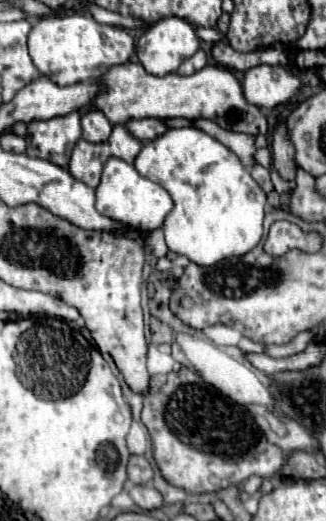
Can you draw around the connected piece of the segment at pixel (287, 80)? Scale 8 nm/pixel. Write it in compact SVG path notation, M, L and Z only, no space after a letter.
M257 65L245 71L243 79L243 95L255 107L269 107L273 109L279 103L287 103L299 89L299 77L291 75L283 67L269 67Z

